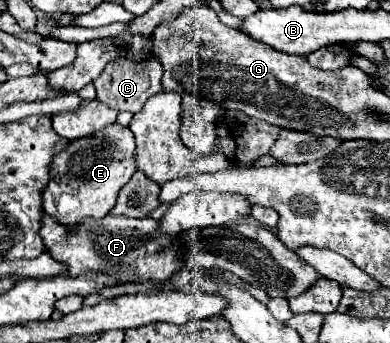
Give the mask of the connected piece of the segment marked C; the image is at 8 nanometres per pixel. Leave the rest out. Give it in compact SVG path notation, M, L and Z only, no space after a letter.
M117 58L113 62L109 62L103 72L99 74L99 78L93 82L97 88L97 100L107 104L109 108L115 110L129 110L129 112L141 112L143 104L153 96L159 94L161 88L161 64L155 60L143 60L141 64L131 62L129 58Z

